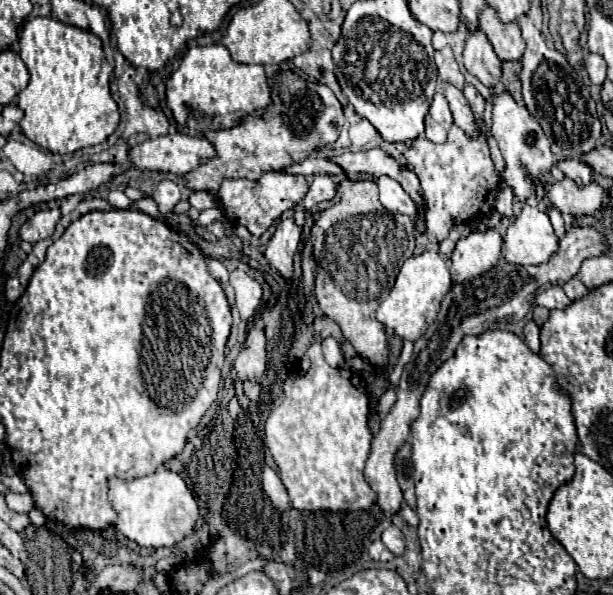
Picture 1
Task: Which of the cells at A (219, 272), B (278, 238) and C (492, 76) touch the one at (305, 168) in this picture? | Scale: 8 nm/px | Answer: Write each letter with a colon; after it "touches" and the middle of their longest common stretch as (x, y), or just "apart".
A: apart
B: apart
C: apart

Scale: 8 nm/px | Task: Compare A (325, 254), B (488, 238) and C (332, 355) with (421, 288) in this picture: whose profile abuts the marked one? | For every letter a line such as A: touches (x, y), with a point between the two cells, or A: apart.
A: touches (388, 294)
B: touches (449, 271)
C: apart

